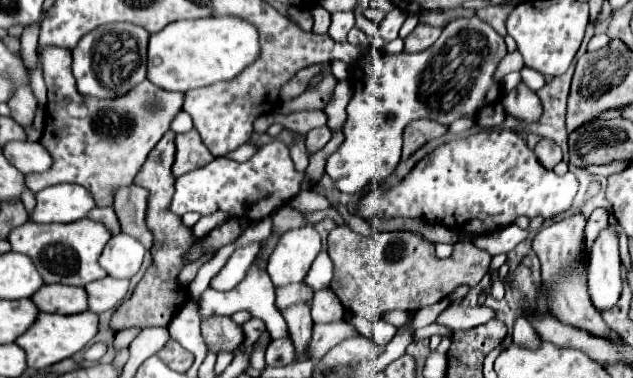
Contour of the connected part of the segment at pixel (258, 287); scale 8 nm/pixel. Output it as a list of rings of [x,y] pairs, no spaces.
[[[255,257],[255,261],[251,263],[249,267],[249,273],[245,275],[245,279],[237,285],[237,289],[231,289],[231,291],[215,291],[215,289],[207,289],[203,295],[201,295],[201,303],[199,303],[199,313],[201,317],[209,317],[209,315],[233,315],[237,311],[249,311],[253,317],[259,317],[267,323],[267,331],[269,335],[273,335],[271,339],[275,337],[287,337],[287,325],[285,325],[285,319],[281,317],[279,309],[275,307],[275,287],[267,275],[265,269],[259,267],[259,261]]]

